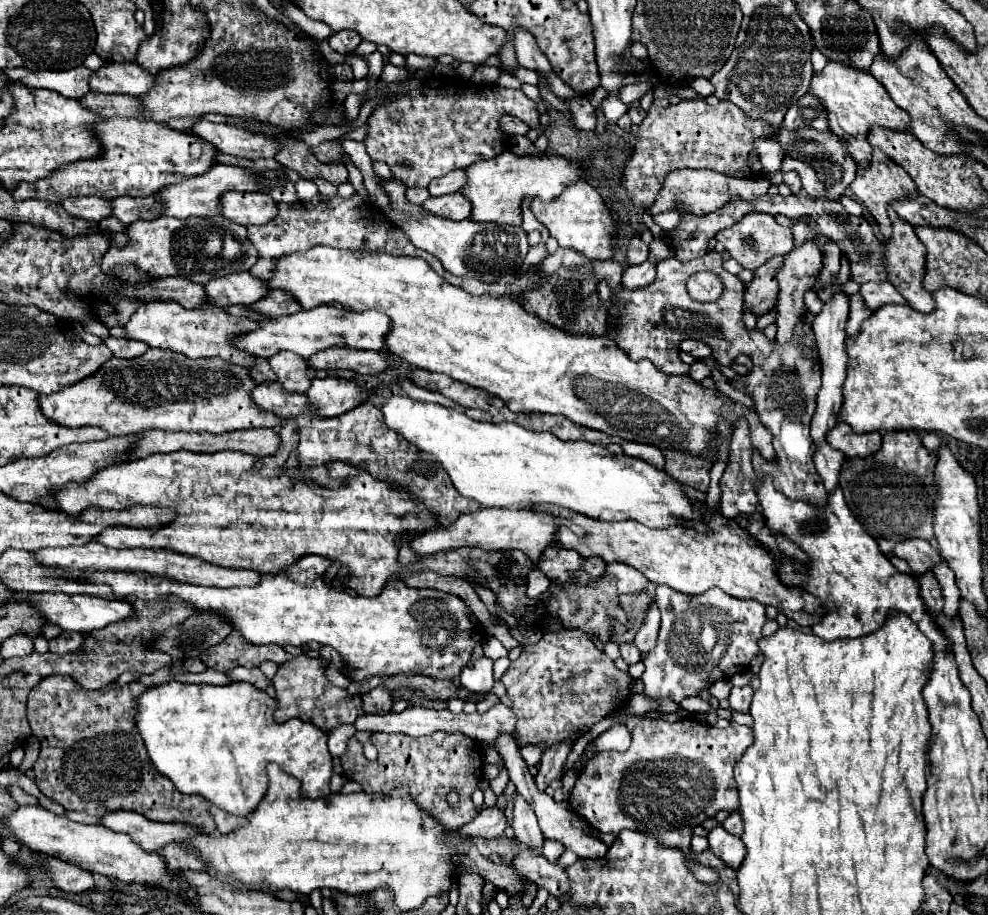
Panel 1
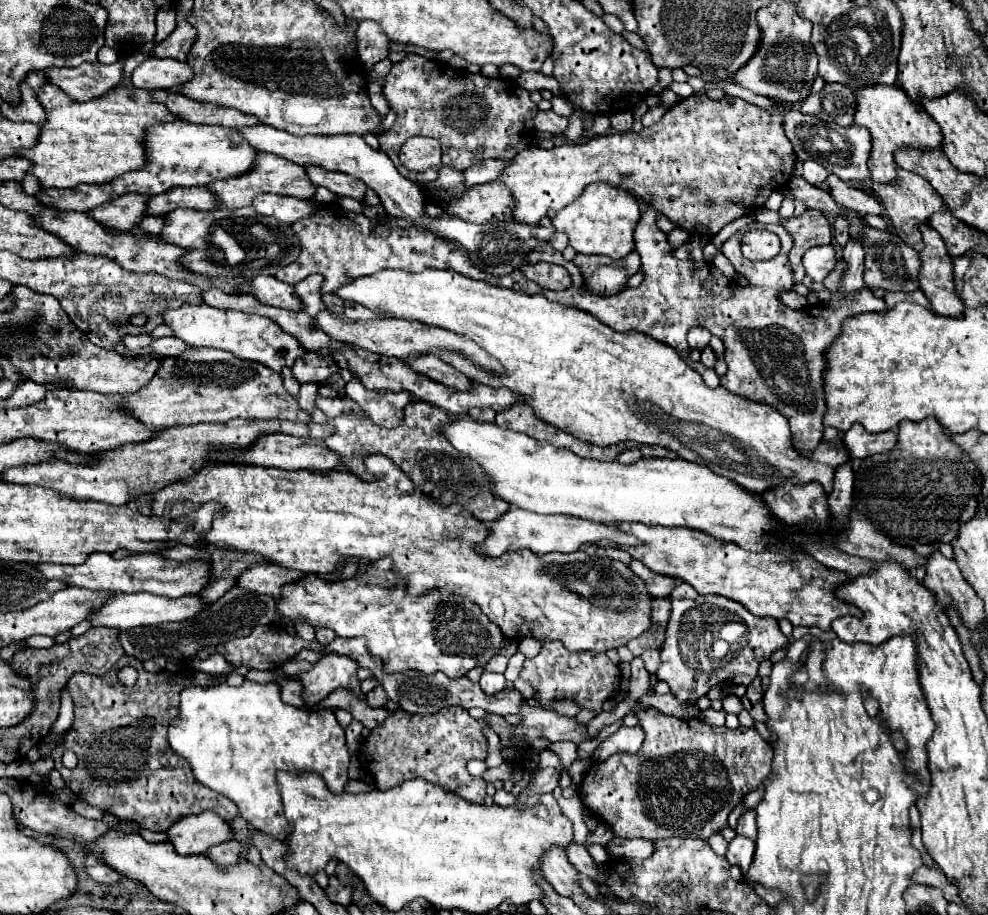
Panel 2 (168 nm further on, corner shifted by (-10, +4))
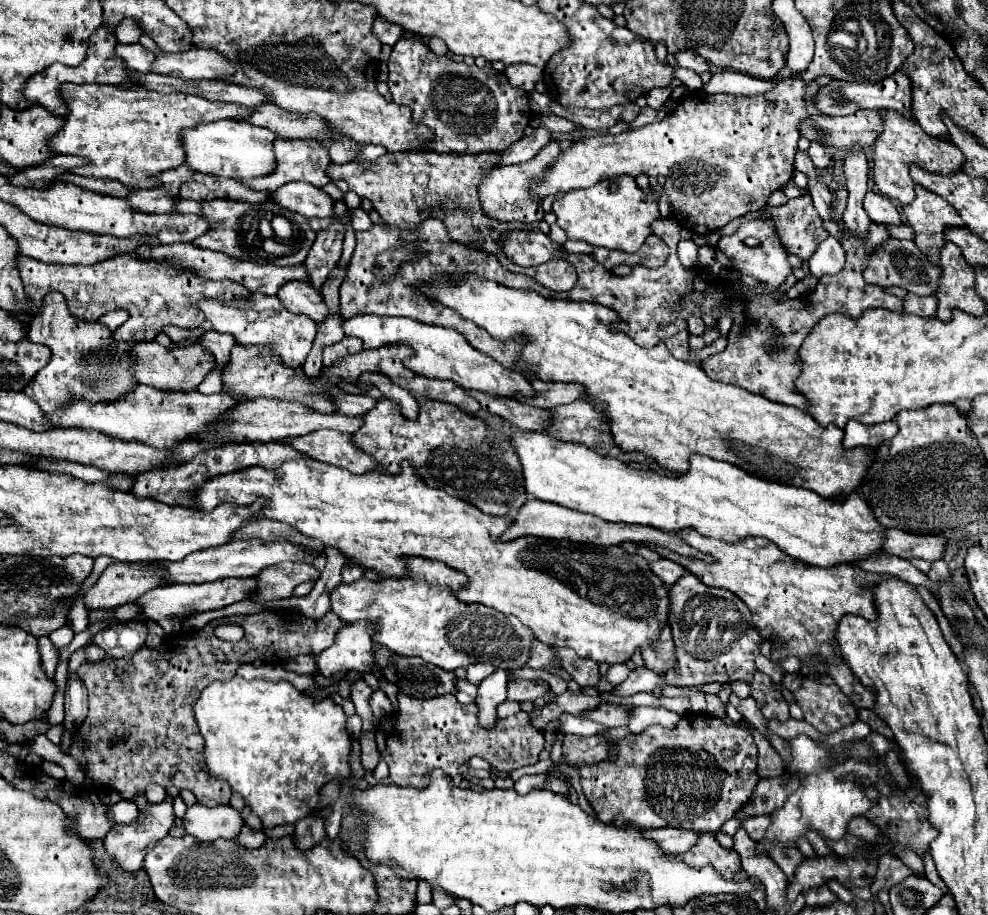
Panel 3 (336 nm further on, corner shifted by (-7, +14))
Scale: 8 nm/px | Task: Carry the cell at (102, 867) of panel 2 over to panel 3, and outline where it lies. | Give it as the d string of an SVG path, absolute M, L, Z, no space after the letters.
M171 796L165 798L165 802L161 804L151 804L147 812L139 812L139 822L137 824L127 824L127 826L113 826L109 830L109 834L105 836L105 850L107 854L127 872L139 870L143 866L143 858L145 852L149 852L149 848L153 848L157 844L157 840L165 838L169 828L175 822L175 814L173 814L173 806L171 806Z

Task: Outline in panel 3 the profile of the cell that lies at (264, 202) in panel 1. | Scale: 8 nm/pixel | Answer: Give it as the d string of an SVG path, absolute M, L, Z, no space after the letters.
M305 182L285 184L271 192L271 200L289 212L297 212L305 218L325 218L333 214L333 198L329 198L321 188Z

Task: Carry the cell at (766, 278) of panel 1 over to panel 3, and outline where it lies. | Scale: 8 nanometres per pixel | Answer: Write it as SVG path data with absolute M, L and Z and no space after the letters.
M809 196L793 198L783 206L775 206L769 214L787 252L801 260L807 260L813 254L813 248L829 236Z

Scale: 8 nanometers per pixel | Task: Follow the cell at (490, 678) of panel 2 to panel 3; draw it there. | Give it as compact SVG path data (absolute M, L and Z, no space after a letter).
M495 670L491 676L487 676L479 684L479 694L477 694L477 706L479 706L479 720L483 726L491 728L495 724L495 708L499 702L503 702L507 696L507 672L505 670Z

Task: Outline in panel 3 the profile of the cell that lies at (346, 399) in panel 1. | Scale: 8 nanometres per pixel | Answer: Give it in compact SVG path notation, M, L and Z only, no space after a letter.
M393 384L391 392L393 392L393 400L397 400L399 406L401 406L401 414L403 414L407 420L415 420L415 418L417 418L417 412L419 412L419 402L417 402L417 398L415 398L409 390L405 390L405 388L397 386L397 384Z

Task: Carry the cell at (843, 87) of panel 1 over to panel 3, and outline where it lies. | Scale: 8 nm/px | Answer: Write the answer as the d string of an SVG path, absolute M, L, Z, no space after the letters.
M879 110L883 132L877 136L873 144L873 180L879 188L879 192L887 198L895 198L899 204L909 204L913 200L913 182L909 176L909 164L917 162L929 172L949 174L953 170L961 170L963 154L961 150L951 142L943 138L929 136L917 120L911 116L905 116L895 110Z

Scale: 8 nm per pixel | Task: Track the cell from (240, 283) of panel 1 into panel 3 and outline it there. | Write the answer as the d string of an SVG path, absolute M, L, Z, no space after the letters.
M291 280L285 282L279 292L277 298L281 300L281 304L291 310L291 312L301 312L305 316L309 316L311 320L321 320L321 316L327 316L325 312L325 302L321 300L319 292L313 290L311 284L307 282L299 282L299 280Z

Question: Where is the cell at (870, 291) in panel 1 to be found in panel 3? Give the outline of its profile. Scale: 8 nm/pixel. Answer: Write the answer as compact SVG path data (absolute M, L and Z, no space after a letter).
M907 292L905 296L905 312L915 312L919 316L935 316L935 308L937 308L937 298L935 296L917 296L913 292Z

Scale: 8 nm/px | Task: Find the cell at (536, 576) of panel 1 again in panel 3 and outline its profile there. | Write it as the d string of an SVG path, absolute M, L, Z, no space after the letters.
M529 498L519 512L513 516L511 526L501 534L501 542L511 542L519 536L539 536L539 538L555 538L555 540L573 540L583 544L601 544L601 546L613 546L623 542L651 542L651 544L669 544L673 552L679 552L683 556L691 556L693 548L685 544L681 538L677 538L671 532L663 532L651 526L637 526L637 524L613 524L607 520L599 520L597 516L573 512L571 508L561 508L559 504L545 504L541 500Z

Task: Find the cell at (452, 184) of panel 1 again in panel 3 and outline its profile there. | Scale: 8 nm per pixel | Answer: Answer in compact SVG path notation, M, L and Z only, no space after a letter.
M537 128L535 134L525 136L517 142L511 144L511 148L503 150L503 152L495 152L497 156L497 164L519 164L519 162L527 162L531 160L543 146L547 146L547 142L551 140L551 132L547 128Z

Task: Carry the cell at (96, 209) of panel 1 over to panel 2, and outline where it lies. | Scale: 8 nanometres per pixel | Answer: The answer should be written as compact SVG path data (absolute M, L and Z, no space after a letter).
M124 194L120 198L104 202L104 206L98 206L90 212L90 216L104 224L106 228L116 228L116 230L132 230L142 222L144 214L144 202L148 196L144 194Z

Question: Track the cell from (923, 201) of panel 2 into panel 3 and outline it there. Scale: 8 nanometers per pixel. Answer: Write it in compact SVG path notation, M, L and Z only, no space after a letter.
M915 184L915 200L903 206L903 216L915 232L913 242L929 260L933 260L933 264L937 264L939 246L945 242L943 230L947 226L965 226L947 200L921 184Z

